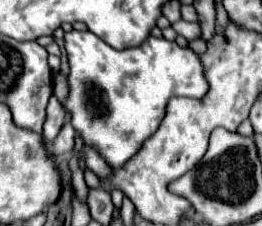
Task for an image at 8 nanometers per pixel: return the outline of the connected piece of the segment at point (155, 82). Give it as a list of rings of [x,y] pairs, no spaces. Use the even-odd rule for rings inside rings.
[[[71,30],[65,34],[65,50],[69,56],[69,94],[63,100],[63,108],[69,110],[71,124],[75,132],[81,136],[83,144],[93,146],[99,152],[99,156],[115,170],[123,168],[135,156],[135,152],[141,150],[141,144],[149,136],[153,136],[153,132],[157,132],[165,116],[165,106],[173,96],[201,100],[201,96],[209,92],[209,82],[205,80],[205,70],[201,68],[199,56],[191,48],[181,48],[177,42],[167,42],[165,38],[147,38],[141,46],[137,46],[137,52],[121,52],[105,44],[89,30]]]

